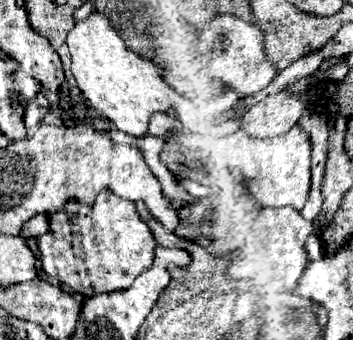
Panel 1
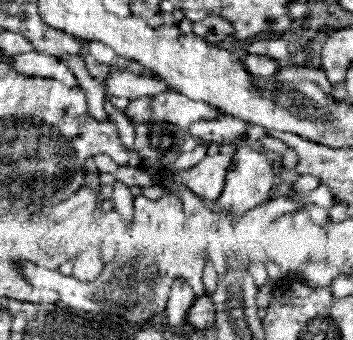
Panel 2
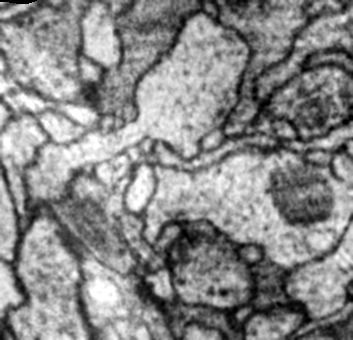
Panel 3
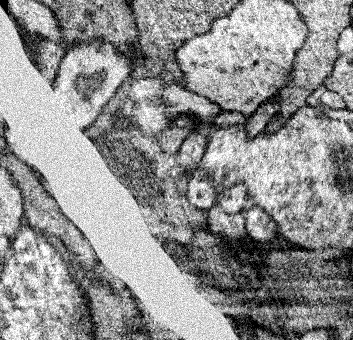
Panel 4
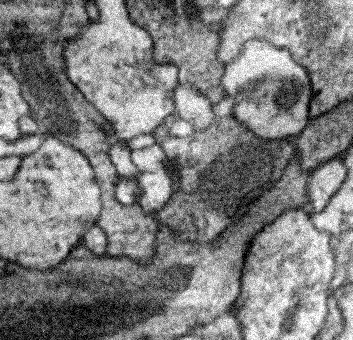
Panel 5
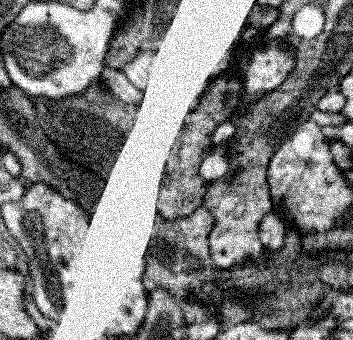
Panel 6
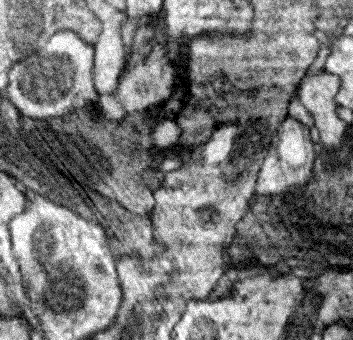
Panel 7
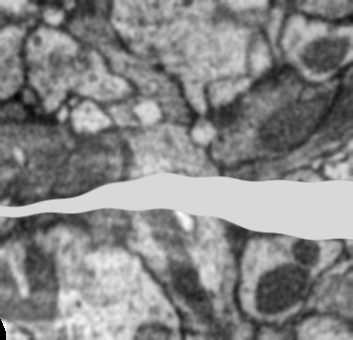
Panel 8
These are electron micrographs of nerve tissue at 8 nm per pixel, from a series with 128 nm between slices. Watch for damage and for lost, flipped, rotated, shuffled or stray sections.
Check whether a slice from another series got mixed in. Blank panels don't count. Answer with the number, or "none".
2

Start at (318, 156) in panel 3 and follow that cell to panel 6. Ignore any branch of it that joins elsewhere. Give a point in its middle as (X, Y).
(343, 157)

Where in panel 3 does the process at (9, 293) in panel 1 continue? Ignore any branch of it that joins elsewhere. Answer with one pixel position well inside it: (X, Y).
(262, 330)

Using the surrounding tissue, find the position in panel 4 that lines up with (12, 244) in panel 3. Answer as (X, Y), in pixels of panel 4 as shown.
(18, 231)

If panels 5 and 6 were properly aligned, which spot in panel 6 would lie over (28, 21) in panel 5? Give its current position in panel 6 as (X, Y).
(347, 14)

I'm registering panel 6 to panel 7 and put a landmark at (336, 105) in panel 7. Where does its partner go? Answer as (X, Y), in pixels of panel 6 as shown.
(347, 111)

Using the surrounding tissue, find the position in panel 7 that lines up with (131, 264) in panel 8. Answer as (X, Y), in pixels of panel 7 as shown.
(218, 262)

